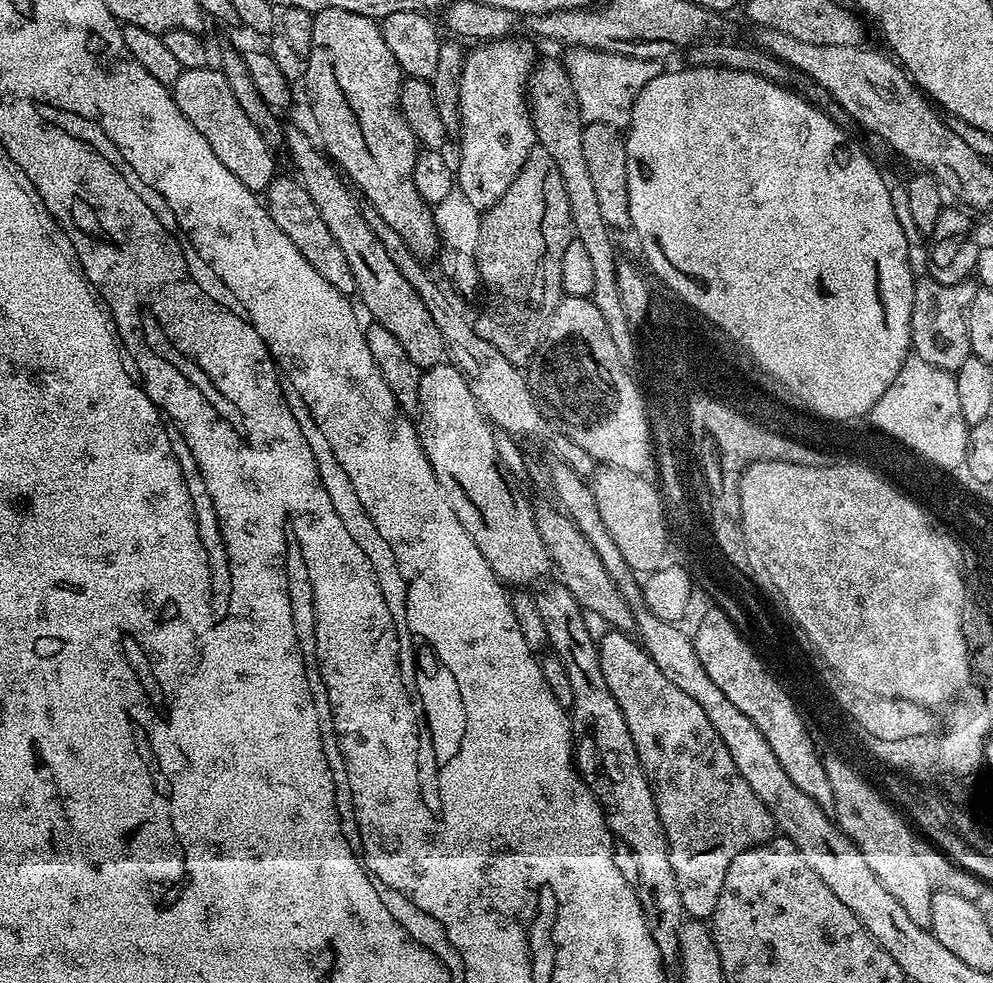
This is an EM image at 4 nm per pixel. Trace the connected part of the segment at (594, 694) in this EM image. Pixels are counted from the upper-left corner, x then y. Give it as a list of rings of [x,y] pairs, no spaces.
[[[548,582],[539,591],[535,593],[536,605],[542,623],[546,625],[548,648],[560,659],[562,666],[566,666],[566,674],[574,690],[570,719],[573,733],[579,734],[578,764],[583,769],[583,779],[600,801],[609,832],[619,843],[634,850],[638,858],[638,878],[634,885],[636,897],[646,914],[648,928],[652,931],[660,957],[665,962],[675,961],[680,954],[678,934],[686,919],[682,894],[678,894],[674,866],[670,866],[668,839],[654,802],[654,794],[650,790],[650,782],[642,770],[626,718],[618,702],[614,702],[614,694],[610,694],[610,686],[606,686],[606,677],[602,674],[597,637],[586,630],[585,611],[564,584]]]

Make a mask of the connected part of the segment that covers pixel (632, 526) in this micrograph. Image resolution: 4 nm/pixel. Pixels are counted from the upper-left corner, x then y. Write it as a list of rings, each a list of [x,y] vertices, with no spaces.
[[[600,466],[595,472],[596,477],[591,477],[590,487],[594,499],[598,501],[598,514],[602,514],[602,522],[606,522],[610,538],[614,538],[622,558],[626,558],[626,566],[630,566],[637,574],[656,571],[665,563],[666,554],[663,551],[664,530],[656,501],[658,489],[655,483],[648,481],[647,475],[621,468]]]

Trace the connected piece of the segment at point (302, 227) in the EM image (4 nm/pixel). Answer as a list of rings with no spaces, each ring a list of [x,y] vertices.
[[[277,174],[268,184],[266,207],[270,218],[278,222],[278,230],[282,230],[282,234],[286,234],[286,238],[290,238],[290,242],[294,242],[298,250],[302,250],[302,258],[306,258],[306,262],[310,262],[310,266],[314,266],[314,270],[318,270],[318,274],[322,274],[322,278],[326,278],[326,282],[334,286],[334,290],[338,290],[343,296],[355,297],[354,270],[350,270],[350,261],[346,259],[346,254],[342,254],[342,246],[334,242],[334,234],[330,234],[326,222],[322,222],[318,206],[314,206],[314,201],[310,199],[310,194],[306,194],[299,179],[289,176]]]

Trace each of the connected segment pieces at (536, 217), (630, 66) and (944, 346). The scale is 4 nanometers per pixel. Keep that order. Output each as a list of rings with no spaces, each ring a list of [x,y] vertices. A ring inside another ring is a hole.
[[[539,146],[534,147],[530,150],[530,154],[522,166],[522,170],[518,170],[518,178],[514,178],[514,182],[510,182],[510,188],[502,194],[502,198],[498,198],[498,202],[494,202],[494,206],[487,209],[481,215],[480,233],[478,234],[478,246],[476,250],[476,266],[479,272],[479,283],[482,285],[482,290],[484,286],[484,292],[488,295],[488,301],[485,302],[484,309],[480,312],[480,317],[475,317],[474,320],[476,332],[482,334],[482,338],[486,338],[486,342],[490,342],[490,346],[495,346],[501,354],[506,358],[510,358],[510,362],[514,365],[527,365],[533,354],[536,353],[537,346],[540,345],[540,339],[544,337],[544,329],[547,328],[564,290],[562,286],[562,253],[566,251],[566,246],[573,238],[570,202],[566,198],[566,186],[562,186],[562,174],[558,174],[558,166],[554,166],[554,158],[550,158],[550,154],[546,154],[544,148]]]
[[[575,47],[567,52],[564,65],[574,86],[580,119],[587,124],[627,127],[631,123],[633,103],[642,87],[664,71],[663,63],[659,60],[636,59],[613,52],[594,51],[593,48]]]
[[[924,274],[924,277],[916,280],[914,306],[910,314],[911,351],[922,358],[922,362],[930,362],[930,366],[938,366],[955,374],[962,362],[966,362],[966,358],[972,355],[966,322],[976,289],[977,285],[968,278],[956,285],[943,285],[930,274]]]

